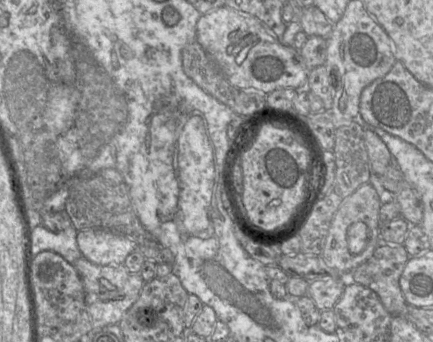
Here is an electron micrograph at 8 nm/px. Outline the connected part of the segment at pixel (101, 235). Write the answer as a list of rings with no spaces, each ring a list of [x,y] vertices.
[[[104,229],[78,231],[77,245],[84,258],[99,266],[124,265],[126,258],[138,248],[128,237]]]

